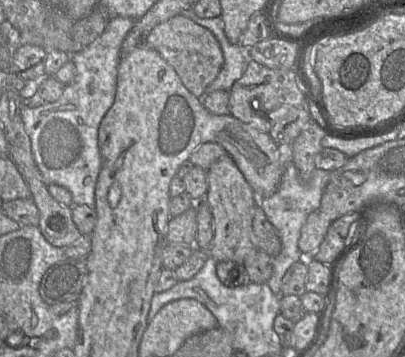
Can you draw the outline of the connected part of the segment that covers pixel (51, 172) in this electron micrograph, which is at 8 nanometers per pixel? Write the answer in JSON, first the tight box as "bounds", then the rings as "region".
{"bounds":[21,18,136,207],"region":[[[111,18],[104,32],[93,43],[71,55],[76,66],[75,76],[57,101],[37,108],[22,105],[21,118],[30,138],[37,168],[46,184],[56,184],[69,190],[73,206],[94,207],[95,187],[102,164],[98,129],[114,103],[121,46],[136,21]]]}

